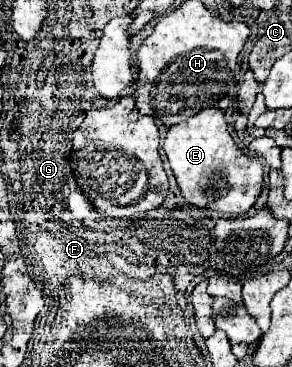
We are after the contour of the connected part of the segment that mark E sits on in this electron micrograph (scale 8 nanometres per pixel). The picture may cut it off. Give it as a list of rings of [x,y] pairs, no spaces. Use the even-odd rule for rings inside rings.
[[[204,108],[190,120],[170,126],[166,132],[164,154],[172,166],[182,196],[198,208],[224,210],[224,214],[240,216],[254,206],[262,192],[262,164],[246,156],[234,144],[220,108]]]

